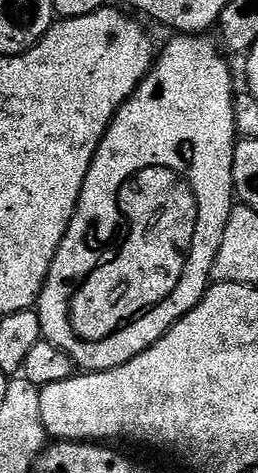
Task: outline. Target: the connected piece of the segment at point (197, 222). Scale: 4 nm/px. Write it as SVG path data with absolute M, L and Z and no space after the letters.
M179 34L174 38L176 40L169 41L161 48L154 64L151 65L151 71L144 76L134 94L121 105L118 114L111 119L111 124L107 127L103 141L99 143L99 149L96 150L93 162L89 166L89 174L83 183L75 216L67 227L65 238L59 244L47 281L44 282L37 301L43 339L60 348L71 360L72 365L83 372L104 372L137 358L137 354L157 343L181 317L199 305L208 290L211 267L217 258L217 250L225 234L225 222L229 222L229 214L236 199L233 154L237 137L233 122L233 102L237 85L231 81L231 68L213 49L203 45L202 35Z

